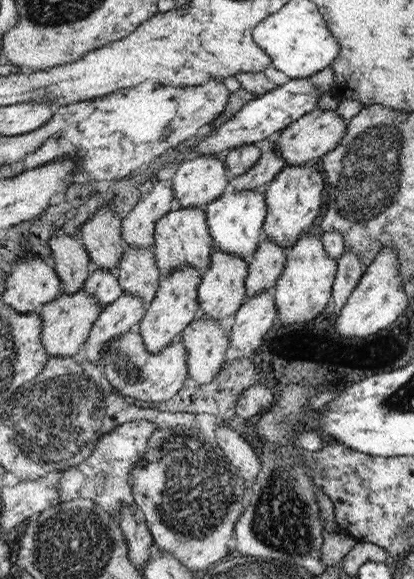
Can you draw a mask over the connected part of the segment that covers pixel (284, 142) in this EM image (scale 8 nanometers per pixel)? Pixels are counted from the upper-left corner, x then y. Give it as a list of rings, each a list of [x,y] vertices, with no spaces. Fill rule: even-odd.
[[[318,109],[318,111],[306,113],[306,116],[280,131],[274,145],[287,163],[286,166],[308,164],[319,157],[324,157],[328,152],[332,152],[341,143],[347,127],[348,121],[342,119],[336,111]]]

